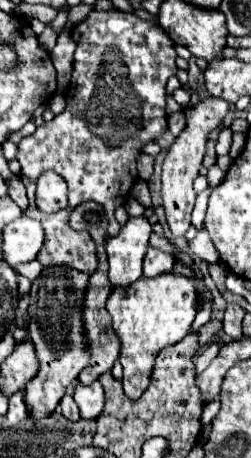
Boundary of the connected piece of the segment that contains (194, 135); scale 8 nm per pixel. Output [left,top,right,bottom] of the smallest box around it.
[162,96,228,236]

